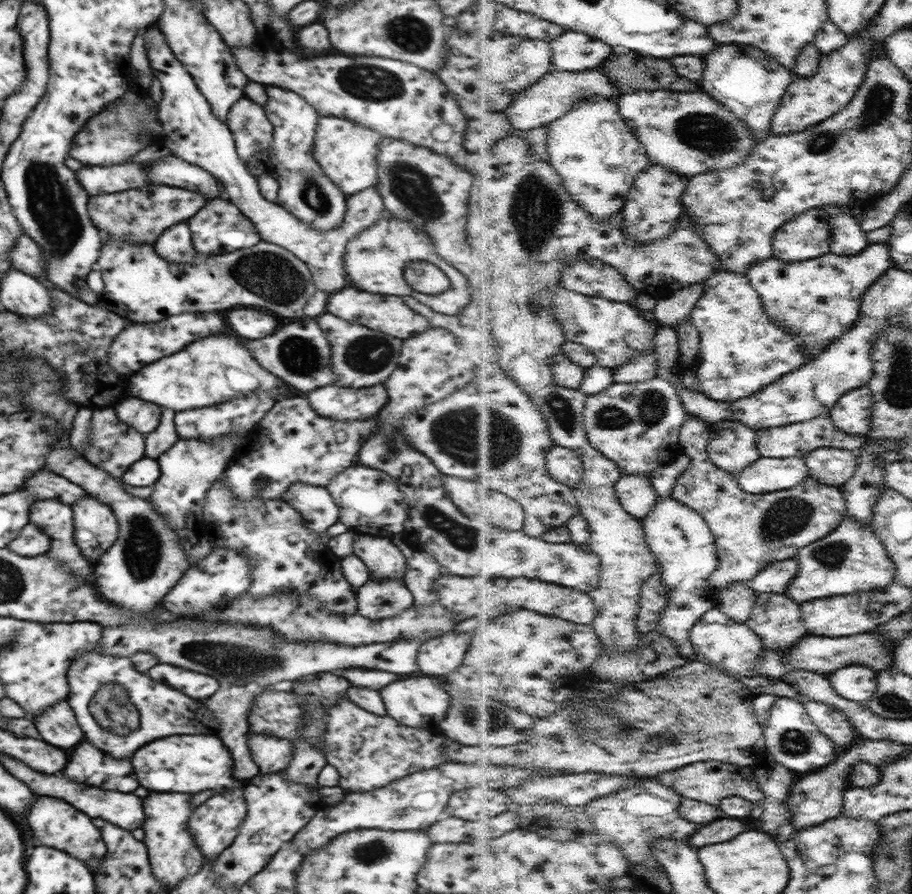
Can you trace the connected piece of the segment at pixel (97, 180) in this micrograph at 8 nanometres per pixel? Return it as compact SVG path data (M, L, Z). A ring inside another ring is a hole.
M122 163L114 166L84 166L76 172L88 196L112 194L149 186L147 163Z

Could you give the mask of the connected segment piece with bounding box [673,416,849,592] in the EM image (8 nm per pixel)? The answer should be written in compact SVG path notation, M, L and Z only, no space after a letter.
M692 416L686 421L681 443L692 463L682 471L673 496L706 517L713 529L721 566L712 576L712 586L721 592L733 582L749 583L779 560L798 558L803 548L830 536L846 520L849 505L843 487L826 484L814 476L790 490L766 494L746 492L739 477L716 464L710 454L715 425Z

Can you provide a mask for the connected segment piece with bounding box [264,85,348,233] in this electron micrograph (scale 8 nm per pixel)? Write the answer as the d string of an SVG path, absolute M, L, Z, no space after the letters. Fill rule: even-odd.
M274 85L266 86L268 103L266 116L273 124L273 139L269 154L273 164L271 175L278 181L277 203L300 222L320 233L338 228L344 220L347 197L326 174L323 174L313 156L314 135L319 114L297 92Z

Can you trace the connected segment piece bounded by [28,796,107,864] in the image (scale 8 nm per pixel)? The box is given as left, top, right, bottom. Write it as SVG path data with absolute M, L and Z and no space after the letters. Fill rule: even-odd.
M40 796L32 804L28 822L30 822L34 836L40 840L40 844L50 846L50 848L58 848L58 850L82 860L85 864L88 860L103 858L107 852L106 844L102 842L102 836L100 836L100 830L92 824L90 816L78 812L68 802L62 802L62 800L50 798L50 796Z

